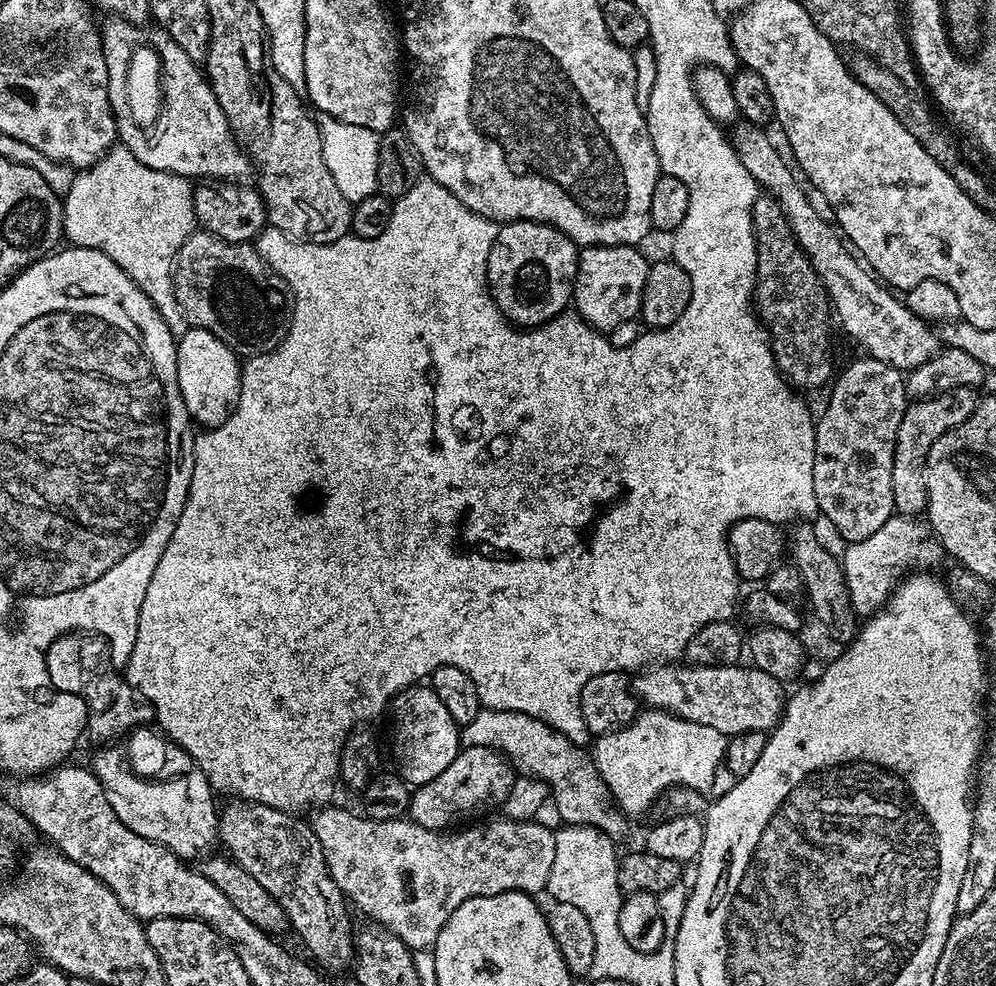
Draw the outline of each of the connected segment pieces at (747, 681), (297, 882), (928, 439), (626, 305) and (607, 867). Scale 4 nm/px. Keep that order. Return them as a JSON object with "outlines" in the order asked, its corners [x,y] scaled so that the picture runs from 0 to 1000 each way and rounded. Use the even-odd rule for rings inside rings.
{"outlines":[[[[659,671],[640,681],[633,693],[644,715],[693,732],[705,732],[705,736],[717,736],[717,740],[732,748],[750,742],[770,744],[787,725],[789,702],[783,699],[784,691],[754,675]]],[[[236,813],[237,815],[224,816],[221,827],[222,857],[226,856],[228,867],[238,872],[247,882],[247,886],[255,889],[259,899],[275,910],[289,929],[290,938],[301,948],[303,956],[310,966],[329,982],[350,981],[355,970],[355,936],[349,930],[350,914],[345,904],[337,898],[335,890],[329,885],[329,879],[323,866],[323,858],[315,846],[312,835],[308,831],[300,832],[300,827],[284,819],[272,819],[266,815],[252,813]]],[[[959,394],[941,402],[933,402],[931,406],[913,409],[902,434],[898,456],[897,513],[903,522],[920,525],[931,516],[930,465],[934,460],[934,452],[938,452],[938,448],[942,448],[942,444],[946,444],[946,440],[950,440],[955,434],[961,434],[963,430],[970,428],[970,424],[978,420],[981,409],[982,398],[979,394]]],[[[596,247],[581,253],[573,307],[583,323],[599,337],[610,339],[613,338],[613,333],[618,333],[630,325],[640,324],[653,267],[652,261],[647,261],[643,254],[634,247]]],[[[566,836],[557,841],[558,873],[552,894],[553,912],[580,919],[592,937],[620,939],[620,923],[624,906],[620,899],[620,861],[604,842],[587,836]],[[600,927],[600,929],[598,929]]]]}

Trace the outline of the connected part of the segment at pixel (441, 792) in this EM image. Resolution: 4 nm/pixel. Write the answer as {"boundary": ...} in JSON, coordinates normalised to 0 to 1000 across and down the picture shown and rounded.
{"boundary":[[[463,758],[448,781],[435,792],[428,793],[414,803],[409,827],[426,840],[449,841],[453,832],[458,832],[461,828],[474,828],[481,819],[501,820],[512,805],[513,797],[519,788],[508,768],[497,763],[495,759]]]}

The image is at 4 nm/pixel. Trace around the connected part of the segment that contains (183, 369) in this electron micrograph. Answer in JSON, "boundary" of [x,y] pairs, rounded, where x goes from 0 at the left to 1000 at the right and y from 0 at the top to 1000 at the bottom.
{"boundary":[[[190,332],[185,340],[177,346],[177,370],[179,371],[179,391],[183,400],[183,408],[187,412],[190,423],[198,431],[205,430],[201,432],[206,435],[217,434],[235,420],[237,409],[241,403],[243,365],[231,355],[231,351],[227,351],[227,347],[223,347],[218,341],[207,335]]]}

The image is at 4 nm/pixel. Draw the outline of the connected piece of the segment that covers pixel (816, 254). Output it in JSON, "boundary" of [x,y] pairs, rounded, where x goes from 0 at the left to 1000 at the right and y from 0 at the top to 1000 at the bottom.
{"boundary":[[[750,124],[740,125],[738,130],[739,135],[734,135],[733,145],[739,151],[739,158],[745,164],[745,168],[753,172],[760,188],[770,193],[785,209],[787,219],[793,225],[795,240],[801,245],[803,253],[813,261],[815,273],[821,278],[831,299],[834,315],[838,324],[839,320],[843,324],[848,337],[868,353],[866,356],[872,362],[881,364],[882,367],[892,368],[908,379],[926,371],[926,367],[940,360],[946,352],[946,346],[938,336],[937,330],[929,327],[927,322],[918,319],[911,307],[905,301],[904,304],[900,301],[903,299],[899,295],[889,291],[852,255],[844,236],[834,226],[831,228],[827,224],[826,217],[815,208],[814,201],[803,192],[804,184],[800,175],[793,169],[790,161],[787,163],[783,159],[782,152],[775,147],[774,140],[767,135],[770,133],[766,129]]]}

